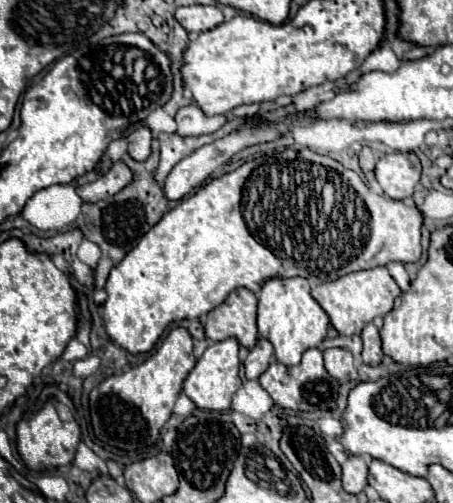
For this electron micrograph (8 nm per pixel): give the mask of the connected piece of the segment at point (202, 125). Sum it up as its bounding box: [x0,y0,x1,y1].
[174,105,226,137]

